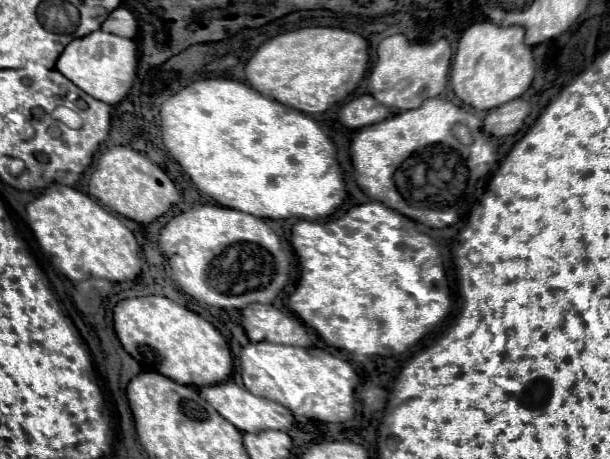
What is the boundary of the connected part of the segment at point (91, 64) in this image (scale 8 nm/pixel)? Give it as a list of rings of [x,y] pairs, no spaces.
[[[101,30],[91,32],[81,40],[73,40],[73,44],[69,44],[57,60],[57,70],[65,78],[69,78],[75,86],[79,86],[89,96],[111,106],[119,104],[127,96],[136,78],[136,67],[137,48],[133,40],[105,34]]]

